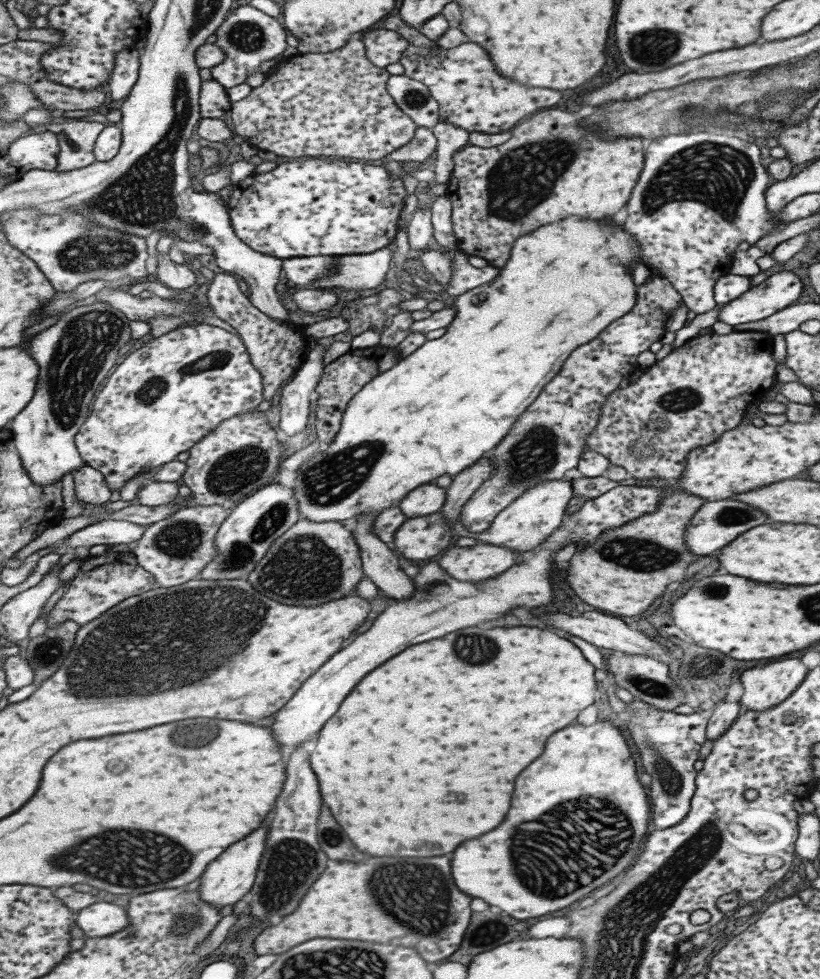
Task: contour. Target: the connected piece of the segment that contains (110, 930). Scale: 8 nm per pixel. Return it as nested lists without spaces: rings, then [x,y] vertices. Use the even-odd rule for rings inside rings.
[[[97,902],[76,911],[74,924],[87,939],[104,937],[119,932],[128,925],[125,909],[113,903]]]

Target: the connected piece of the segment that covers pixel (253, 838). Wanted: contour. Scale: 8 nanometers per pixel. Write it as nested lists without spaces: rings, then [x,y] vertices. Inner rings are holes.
[[[268,821],[263,822],[259,828],[255,828],[255,832],[249,832],[245,838],[233,842],[229,848],[225,848],[225,852],[221,852],[221,856],[217,856],[217,860],[213,860],[205,868],[205,872],[199,876],[201,883],[197,888],[201,900],[217,907],[219,910],[227,904],[233,905],[249,892],[249,889],[253,886],[257,867],[264,851],[265,839],[268,835]]]

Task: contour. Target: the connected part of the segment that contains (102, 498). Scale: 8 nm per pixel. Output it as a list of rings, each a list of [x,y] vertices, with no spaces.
[[[84,465],[72,472],[74,493],[84,503],[104,505],[109,501],[109,488],[97,469]]]

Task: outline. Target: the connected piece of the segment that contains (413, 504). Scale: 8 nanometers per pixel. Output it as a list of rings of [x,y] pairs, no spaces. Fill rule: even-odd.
[[[434,482],[417,485],[402,496],[398,507],[406,518],[425,516],[437,512],[443,506],[446,491]]]

